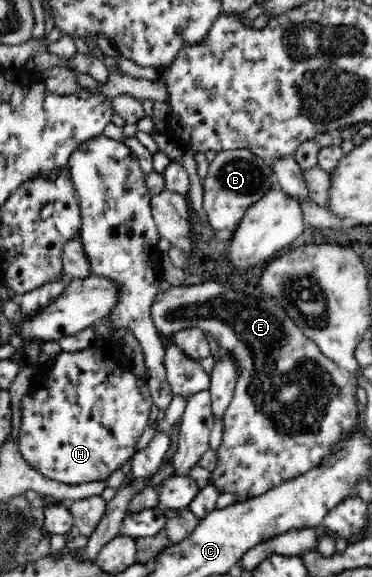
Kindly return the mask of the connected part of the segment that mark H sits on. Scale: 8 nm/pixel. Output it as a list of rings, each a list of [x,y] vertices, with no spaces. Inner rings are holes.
[[[92,347],[79,349],[76,351],[62,350],[51,363],[42,363],[39,370],[34,374],[32,388],[24,394],[18,405],[20,413],[16,416],[20,420],[20,432],[18,435],[20,452],[24,459],[28,461],[36,470],[38,477],[51,477],[54,481],[62,481],[69,485],[80,485],[80,483],[90,483],[90,481],[105,481],[114,473],[120,470],[124,464],[130,462],[137,453],[137,445],[150,423],[150,411],[152,411],[153,399],[146,380],[138,379],[128,367],[118,365],[110,358],[108,349],[96,350]]]

